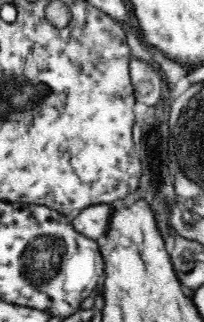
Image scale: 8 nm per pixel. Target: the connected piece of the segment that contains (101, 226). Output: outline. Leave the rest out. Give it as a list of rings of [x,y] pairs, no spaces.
[[[95,204],[76,213],[72,225],[78,233],[97,240],[99,237],[104,237],[108,231],[108,222],[112,215],[111,204]]]

